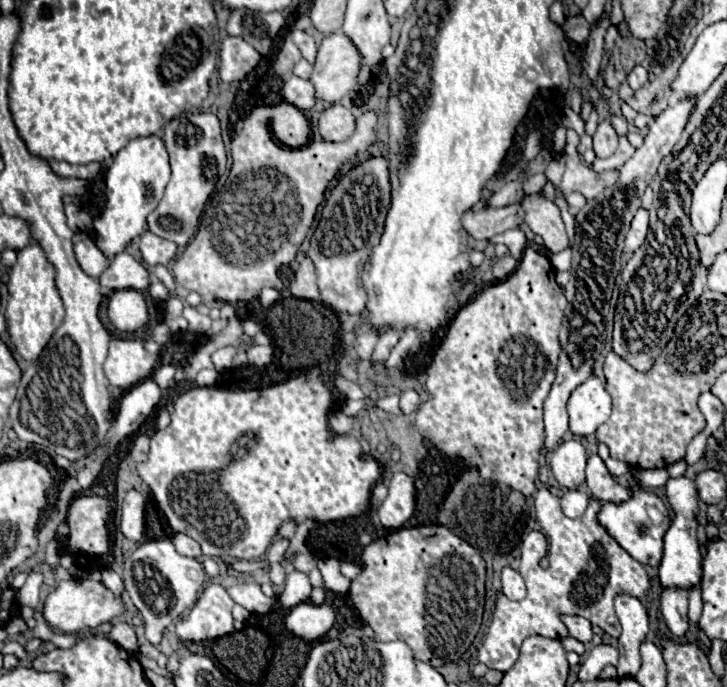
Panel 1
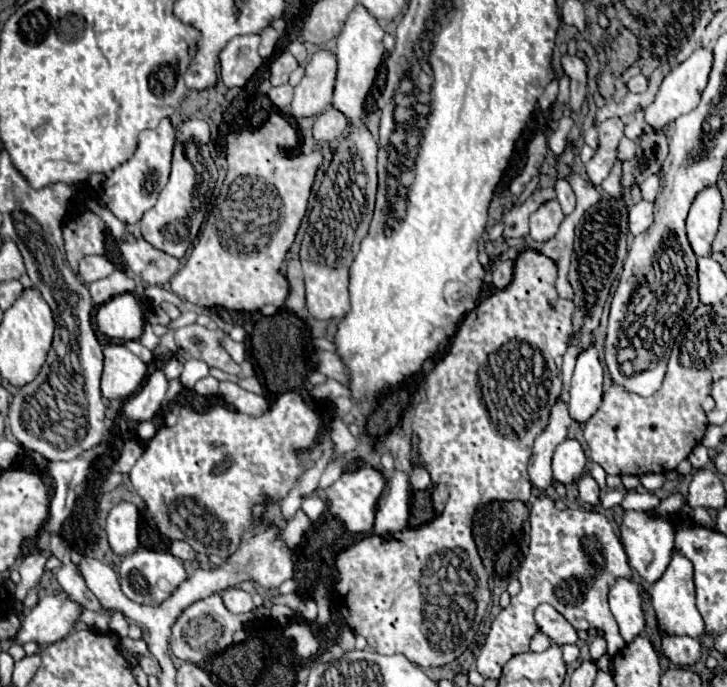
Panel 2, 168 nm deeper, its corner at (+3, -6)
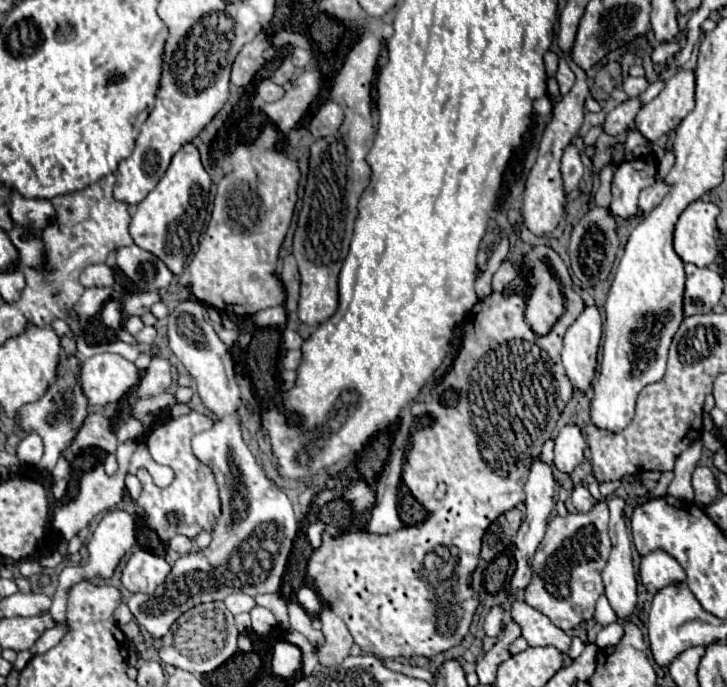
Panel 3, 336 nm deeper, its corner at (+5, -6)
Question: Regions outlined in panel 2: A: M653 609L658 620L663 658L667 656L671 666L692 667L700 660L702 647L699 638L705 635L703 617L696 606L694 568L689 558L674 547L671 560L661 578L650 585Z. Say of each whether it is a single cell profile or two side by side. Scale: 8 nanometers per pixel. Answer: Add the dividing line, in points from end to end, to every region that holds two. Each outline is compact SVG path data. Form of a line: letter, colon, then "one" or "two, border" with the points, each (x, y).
A: two, border (661, 632), (664, 630), (669, 633), (686, 634), (698, 639)

